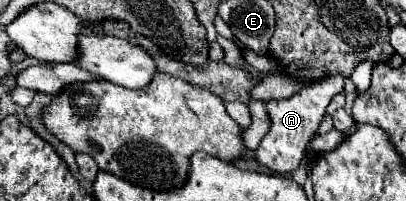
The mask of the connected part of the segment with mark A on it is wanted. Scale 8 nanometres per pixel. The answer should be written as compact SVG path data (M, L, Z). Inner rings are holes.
M334 74L334 76L326 76L318 82L312 82L310 86L306 86L304 90L300 90L298 94L294 94L292 98L284 98L284 100L268 100L266 102L266 110L268 110L268 118L270 118L270 130L268 134L262 138L260 146L256 148L256 162L264 168L268 168L274 174L280 176L290 176L290 172L294 172L308 148L308 142L312 140L312 136L316 134L324 114L326 114L326 106L330 104L330 100L340 94L344 90L344 82L346 78L354 76L342 76L342 74Z

